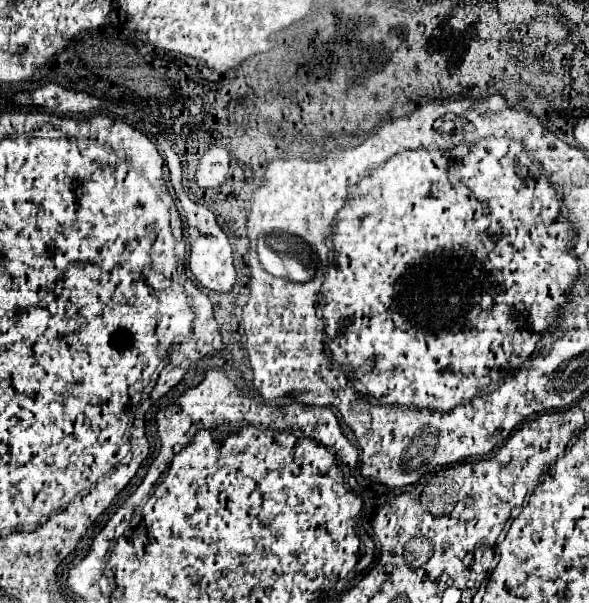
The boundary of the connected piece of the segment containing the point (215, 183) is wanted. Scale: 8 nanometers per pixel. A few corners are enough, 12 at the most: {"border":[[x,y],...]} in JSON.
{"border":[[212,146],[200,160],[196,182],[218,188],[230,172],[230,156]]}

